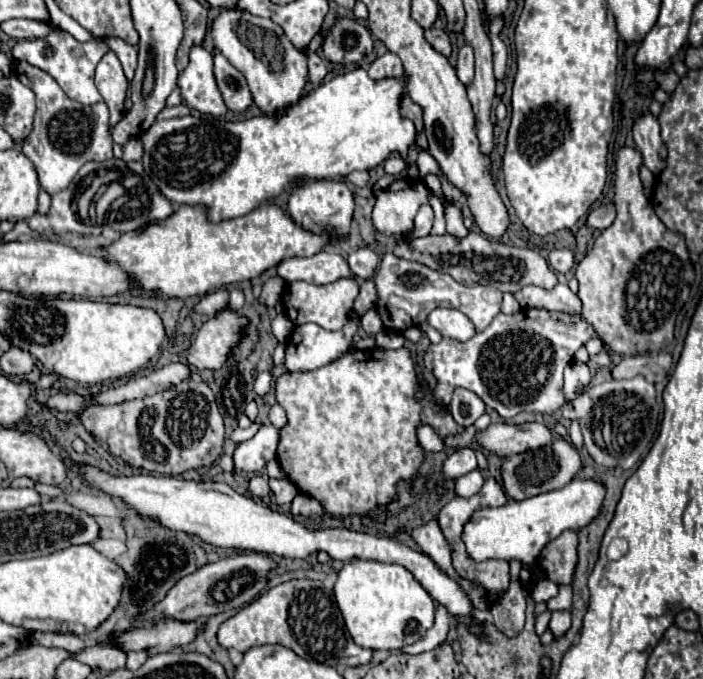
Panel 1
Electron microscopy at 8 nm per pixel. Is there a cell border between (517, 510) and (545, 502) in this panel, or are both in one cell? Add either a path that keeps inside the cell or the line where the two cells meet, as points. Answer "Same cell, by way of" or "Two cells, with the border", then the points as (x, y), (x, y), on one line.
Same cell, by way of (531, 508)

